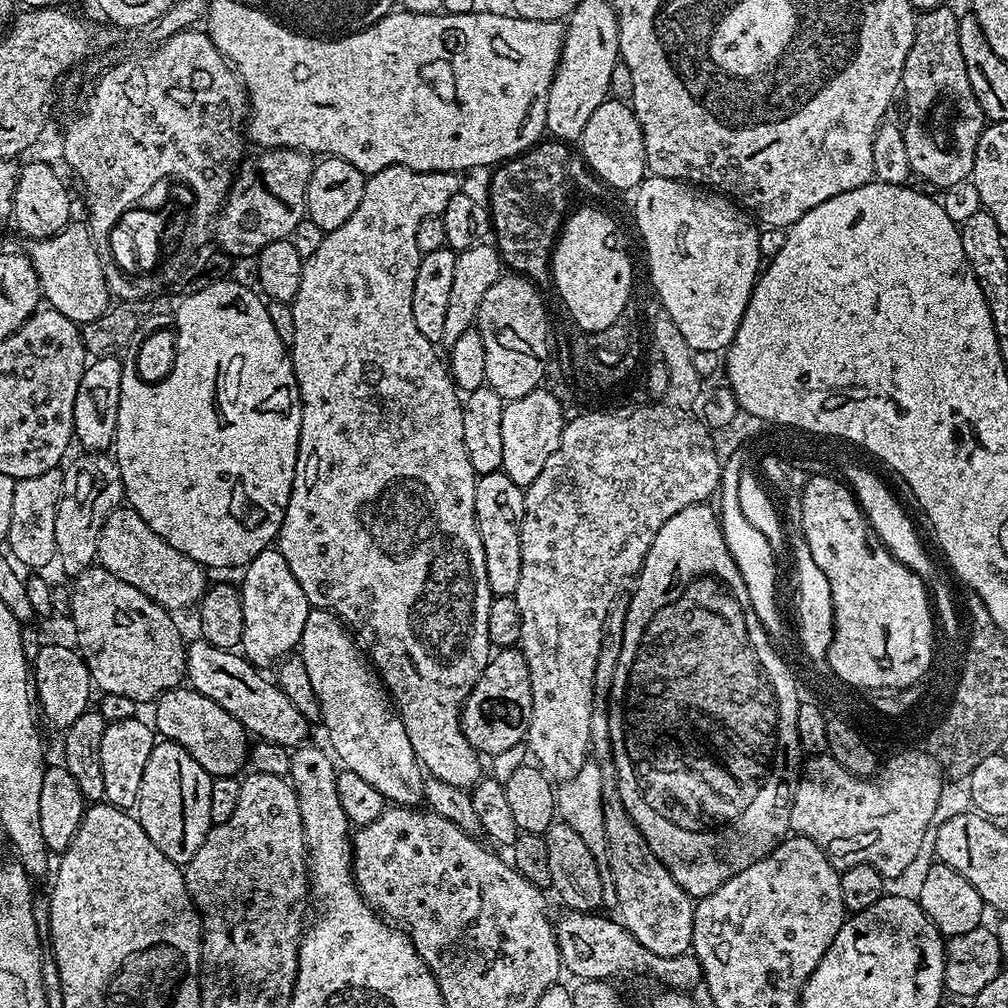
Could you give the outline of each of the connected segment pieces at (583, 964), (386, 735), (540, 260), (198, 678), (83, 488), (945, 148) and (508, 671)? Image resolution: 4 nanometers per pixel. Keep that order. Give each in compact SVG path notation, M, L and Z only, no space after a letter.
M571 910L561 911L561 916L558 915L554 920L554 927L556 930L556 941L558 942L558 950L560 951L560 963L563 965L565 969L568 968L573 972L577 977L575 978L577 981L583 982L586 980L606 980L611 981L612 976L616 976L619 972L637 972L638 975L644 976L649 972L650 975L653 976L654 979L658 980L660 985L665 986L667 989L675 990L678 992L686 992L691 993L693 991L692 988L700 988L704 975L702 974L702 966L698 962L698 958L692 955L691 951L683 952L682 954L678 954L677 956L663 956L662 954L654 954L654 950L646 950L646 946L642 946L642 942L638 942L638 938L634 938L634 934L630 934L627 928L624 927L623 923L619 919L613 918L611 920L608 916L600 916L601 914L597 914L596 912L573 912Z
M309 607L306 626L302 626L298 654L306 662L306 671L310 673L310 686L314 686L314 694L320 703L320 720L328 731L335 759L347 771L370 782L370 786L374 786L385 801L396 806L419 805L424 800L426 773L414 754L414 746L410 746L410 734L406 734L406 726L396 710L389 689L385 688L380 673L362 651L361 645L350 635L344 621L329 608Z
M555 138L533 144L528 151L503 161L493 172L496 173L488 184L486 207L492 218L494 246L500 251L500 259L513 273L531 280L537 286L544 286L544 283L547 285L552 270L552 254L560 229L563 228L565 219L573 207L572 199L580 195L598 195L600 188L602 189L601 181L595 172L586 170L579 151L571 143Z
M201 638L187 645L187 683L192 691L218 702L226 714L230 714L243 726L244 731L260 740L269 740L292 750L303 745L308 736L309 721L290 698L280 689L279 683L267 680L265 673L245 658L239 651L218 649Z
M104 452L80 455L84 456L78 457L72 465L69 463L63 469L64 485L54 521L58 564L61 564L72 578L93 567L98 538L102 534L102 528L106 526L106 518L110 518L113 510L121 507L124 500L124 487L115 459Z
M947 6L930 8L921 11L916 17L916 33L914 46L910 46L910 54L906 54L906 66L902 81L902 100L904 96L904 141L906 155L910 158L913 173L940 188L952 188L969 179L974 166L974 154L978 146L978 138L984 132L986 121L978 100L974 98L974 90L970 90L970 82L966 78L966 62L962 62L962 46L958 46L957 13L952 13Z
M519 647L501 648L489 659L460 712L460 725L477 752L491 758L527 737L532 717L530 670Z

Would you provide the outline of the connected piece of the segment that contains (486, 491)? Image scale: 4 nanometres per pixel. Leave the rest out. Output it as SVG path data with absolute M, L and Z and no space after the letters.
M502 470L486 474L476 481L474 490L474 510L476 525L482 538L482 548L486 554L486 578L490 582L493 596L515 596L518 590L518 577L522 575L522 514L524 513L525 489L519 488Z

